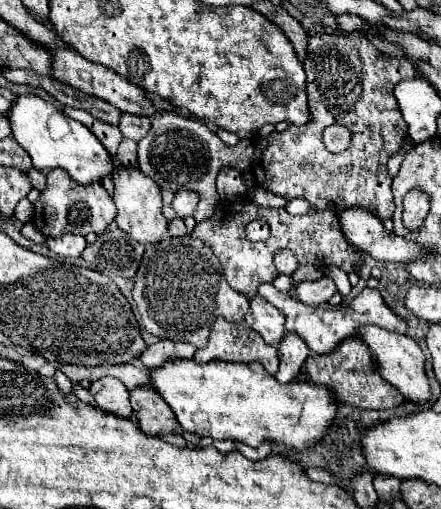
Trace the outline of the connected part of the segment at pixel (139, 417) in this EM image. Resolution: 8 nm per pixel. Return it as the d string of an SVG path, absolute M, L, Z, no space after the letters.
M142 385L130 391L130 403L132 403L134 417L142 433L152 435L152 437L160 437L168 433L176 433L176 435L182 433L174 413L170 413L170 407L162 399L158 399L158 393L154 393L150 385Z

